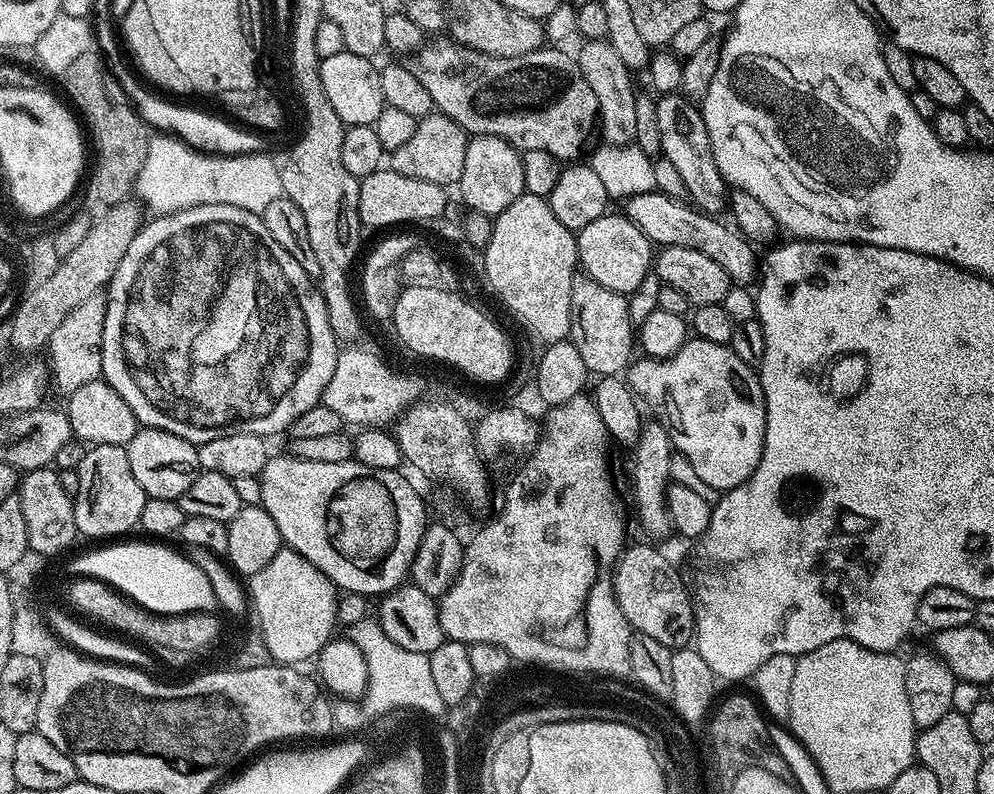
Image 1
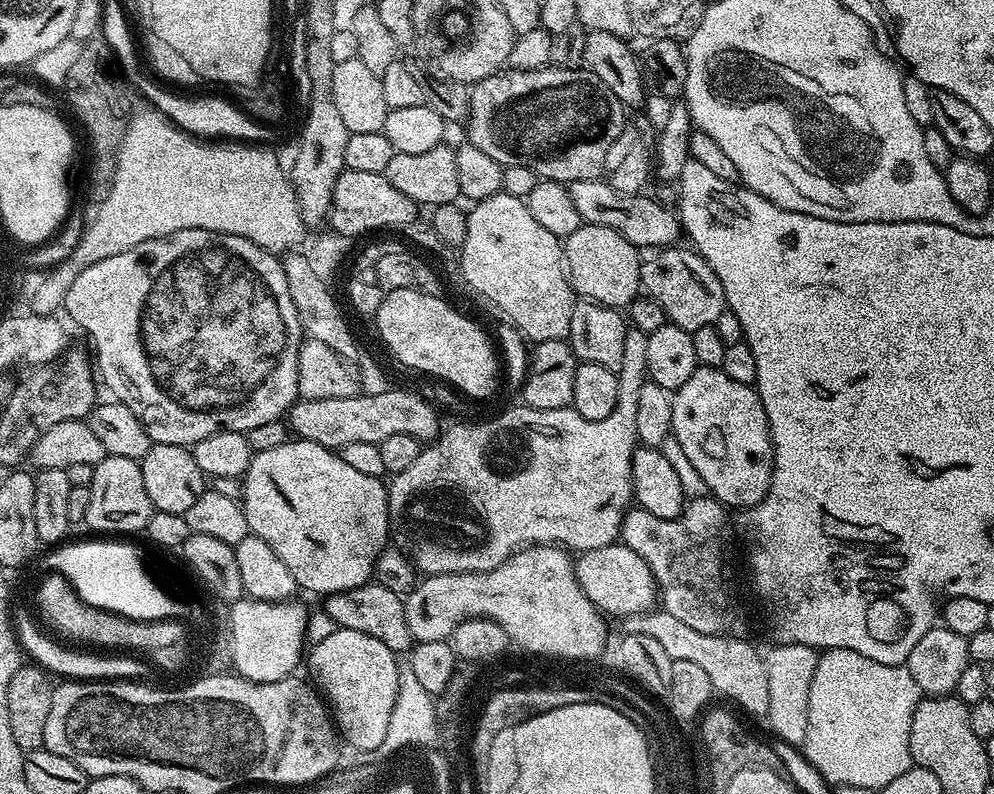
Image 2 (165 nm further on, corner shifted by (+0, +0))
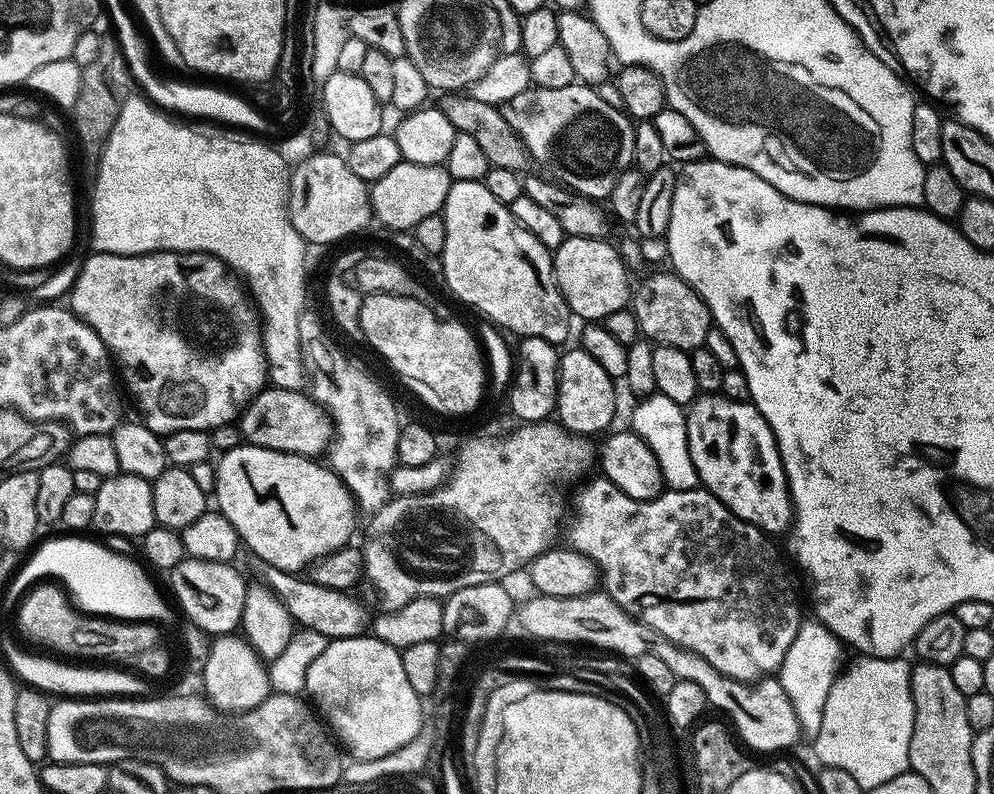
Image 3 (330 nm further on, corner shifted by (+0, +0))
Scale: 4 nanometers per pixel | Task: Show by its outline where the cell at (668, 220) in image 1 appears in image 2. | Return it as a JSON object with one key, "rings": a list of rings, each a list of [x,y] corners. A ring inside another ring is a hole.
{"rings":[[[607,179],[579,180],[567,185],[570,198],[574,198],[581,221],[586,224],[610,226],[610,230],[620,231],[637,250],[659,250],[665,246],[672,246],[681,239],[682,225],[680,217],[664,204],[651,200],[648,194],[631,196],[622,194],[608,185]]]}

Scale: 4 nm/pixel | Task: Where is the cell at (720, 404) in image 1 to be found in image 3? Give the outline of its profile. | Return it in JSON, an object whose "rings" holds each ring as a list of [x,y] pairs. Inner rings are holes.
{"rings":[[[700,394],[692,401],[687,409],[688,417],[688,445],[690,446],[690,458],[694,462],[694,470],[698,474],[700,484],[707,488],[708,491],[714,493],[721,502],[730,509],[738,518],[742,518],[746,522],[756,525],[761,532],[772,534],[771,532],[780,532],[789,527],[792,523],[792,496],[788,493],[788,479],[784,473],[784,463],[780,461],[780,451],[776,445],[774,434],[770,430],[770,426],[766,422],[766,418],[762,418],[762,414],[758,409],[746,400],[732,400],[729,396],[723,394]]]}

